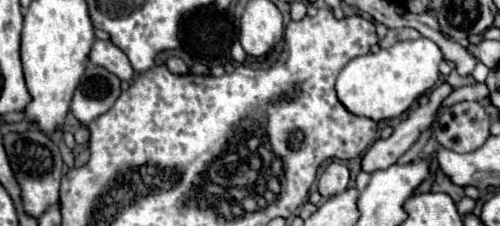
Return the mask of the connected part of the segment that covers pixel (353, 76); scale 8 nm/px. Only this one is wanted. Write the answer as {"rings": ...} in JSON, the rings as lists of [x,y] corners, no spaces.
{"rings":[[[427,37],[395,43],[379,53],[369,53],[349,61],[337,77],[337,97],[345,109],[357,117],[367,117],[373,121],[401,117],[413,101],[437,85],[441,61],[441,49]]]}

